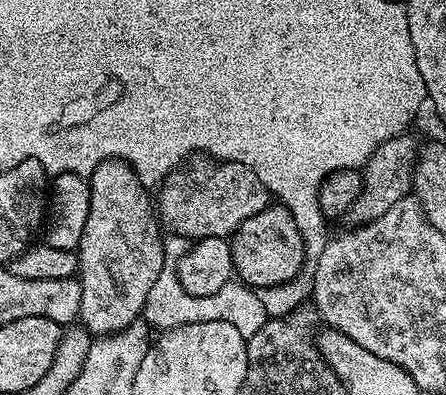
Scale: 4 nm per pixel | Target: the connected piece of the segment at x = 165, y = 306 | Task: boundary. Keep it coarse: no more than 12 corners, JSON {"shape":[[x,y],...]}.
{"shape":[[166,267],[147,295],[150,330],[231,323],[248,338],[266,313],[256,289],[234,279],[215,295],[183,291]]}

